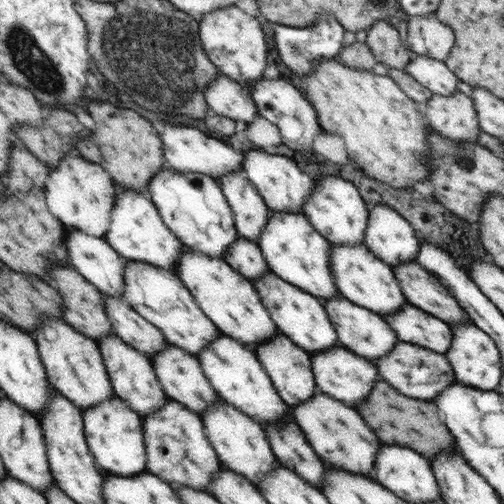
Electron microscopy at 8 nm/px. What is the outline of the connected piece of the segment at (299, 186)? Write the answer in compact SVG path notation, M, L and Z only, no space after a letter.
M250 148L244 152L244 160L242 161L242 170L251 181L251 184L258 190L259 195L263 197L268 206L274 212L289 212L303 214L303 204L306 197L310 196L312 188L314 188L314 178L309 172L298 167L299 164L287 157L286 155L273 155L267 153L262 148Z

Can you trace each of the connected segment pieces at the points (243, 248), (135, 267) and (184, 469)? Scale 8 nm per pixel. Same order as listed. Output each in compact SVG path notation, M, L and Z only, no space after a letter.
M236 237L236 240L228 246L223 259L250 281L259 279L270 271L261 248L244 237Z
M125 259L123 300L142 318L160 329L170 345L176 345L194 356L221 335L219 327L199 307L195 295L180 277L156 265Z
M168 397L168 402L164 404L164 408L152 412L152 414L143 419L145 421L143 427L146 429L146 472L160 476L162 480L167 481L173 486L178 483L179 485L195 488L199 491L210 492L209 488L212 478L215 478L215 474L220 472L224 466L220 462L210 438L207 437L206 426L203 424L202 417Z

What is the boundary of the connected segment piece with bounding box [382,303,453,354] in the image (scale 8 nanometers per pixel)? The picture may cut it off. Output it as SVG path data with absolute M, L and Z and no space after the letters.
M404 303L396 312L382 316L402 342L415 344L445 354L452 344L450 324L424 312L410 303Z

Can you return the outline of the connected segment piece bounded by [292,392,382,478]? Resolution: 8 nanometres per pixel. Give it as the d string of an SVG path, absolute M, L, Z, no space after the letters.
M322 392L316 393L316 396L306 400L304 404L292 408L294 421L302 430L312 450L324 463L328 462L332 468L342 469L344 472L371 478L372 468L382 442L355 408L350 408Z

